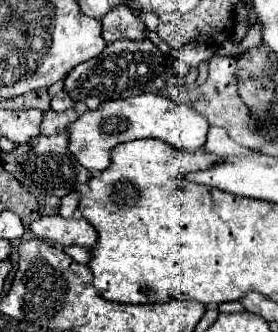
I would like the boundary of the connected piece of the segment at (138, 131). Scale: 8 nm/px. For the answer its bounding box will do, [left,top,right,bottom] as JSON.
[68,93,208,171]

